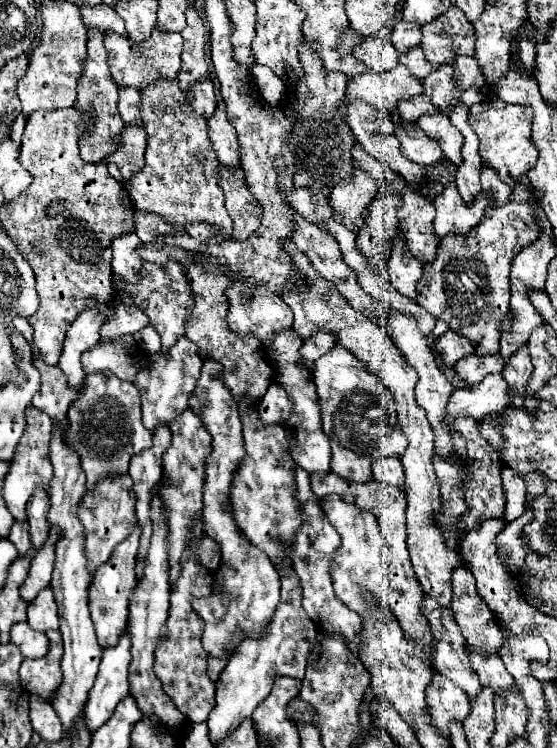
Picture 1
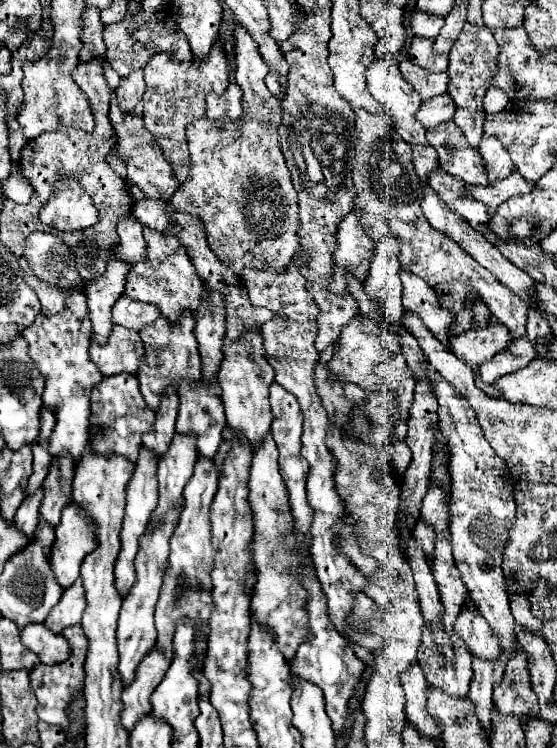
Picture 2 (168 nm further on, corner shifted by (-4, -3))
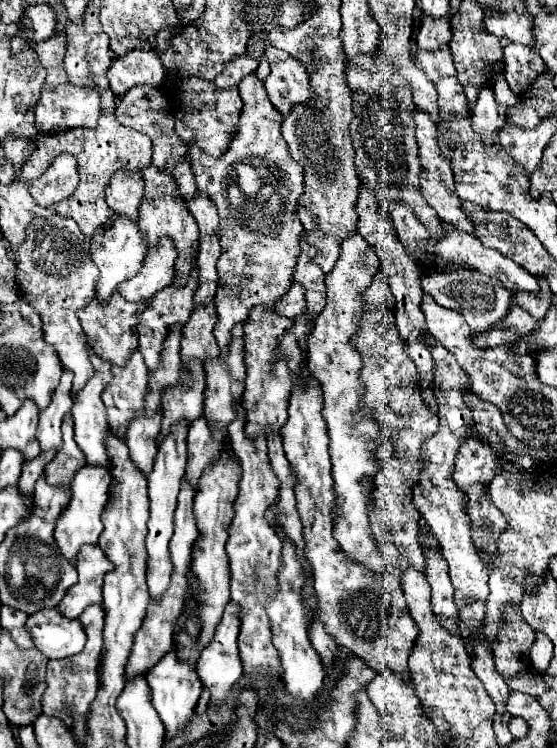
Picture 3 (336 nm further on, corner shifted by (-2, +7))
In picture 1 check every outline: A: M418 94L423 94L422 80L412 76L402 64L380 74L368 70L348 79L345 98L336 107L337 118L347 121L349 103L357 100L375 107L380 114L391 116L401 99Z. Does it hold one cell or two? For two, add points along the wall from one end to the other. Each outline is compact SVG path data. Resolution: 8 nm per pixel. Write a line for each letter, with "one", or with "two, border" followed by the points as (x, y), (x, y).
A: one

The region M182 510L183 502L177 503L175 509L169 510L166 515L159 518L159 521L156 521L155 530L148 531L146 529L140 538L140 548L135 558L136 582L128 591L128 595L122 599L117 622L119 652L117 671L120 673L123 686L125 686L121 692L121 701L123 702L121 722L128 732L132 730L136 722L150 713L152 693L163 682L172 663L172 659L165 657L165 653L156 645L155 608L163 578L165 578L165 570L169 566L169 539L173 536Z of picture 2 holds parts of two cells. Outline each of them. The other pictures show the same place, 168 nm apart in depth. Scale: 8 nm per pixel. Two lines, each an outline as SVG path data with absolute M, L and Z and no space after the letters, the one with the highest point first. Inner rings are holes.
M183 502L177 503L175 509L169 510L155 523L155 530L148 531L140 538L140 548L136 553L135 572L136 582L132 585L128 595L122 599L121 610L117 622L117 647L119 663L117 671L120 673L123 686L132 683L135 678L136 667L152 647L156 645L157 631L155 623L155 608L161 592L165 570L169 566L169 539L173 536L179 521Z
M155 645L136 667L134 680L121 692L121 722L126 731L130 732L136 722L150 713L152 693L163 682L171 663L172 659L165 657L162 649Z

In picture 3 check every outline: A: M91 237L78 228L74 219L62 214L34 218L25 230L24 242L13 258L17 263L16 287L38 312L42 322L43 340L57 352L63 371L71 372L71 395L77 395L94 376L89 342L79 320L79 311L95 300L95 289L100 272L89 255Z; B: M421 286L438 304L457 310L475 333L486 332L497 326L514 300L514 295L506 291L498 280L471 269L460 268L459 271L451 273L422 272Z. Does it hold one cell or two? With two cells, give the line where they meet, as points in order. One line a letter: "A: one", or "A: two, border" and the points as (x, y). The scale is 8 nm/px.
A: one
B: one

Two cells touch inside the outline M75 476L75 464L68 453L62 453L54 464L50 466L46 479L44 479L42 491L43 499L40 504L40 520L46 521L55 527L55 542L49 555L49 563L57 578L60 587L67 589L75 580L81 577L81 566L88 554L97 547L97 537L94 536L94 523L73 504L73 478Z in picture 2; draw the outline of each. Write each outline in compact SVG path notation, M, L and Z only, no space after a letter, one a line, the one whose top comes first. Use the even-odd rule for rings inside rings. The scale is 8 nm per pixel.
M62 453L54 460L44 479L43 499L39 509L40 520L53 527L60 523L62 510L66 505L73 503L74 476L73 458L69 457L68 453Z
M66 505L60 523L55 526L55 542L49 555L60 587L67 589L81 577L82 563L96 547L93 521L77 505Z

